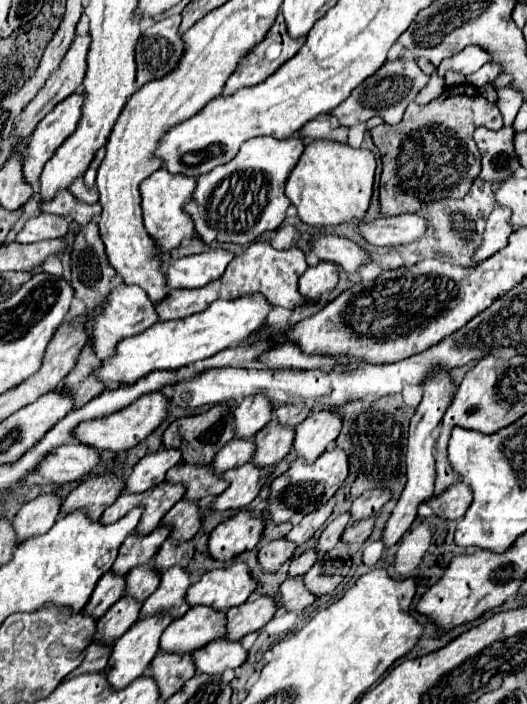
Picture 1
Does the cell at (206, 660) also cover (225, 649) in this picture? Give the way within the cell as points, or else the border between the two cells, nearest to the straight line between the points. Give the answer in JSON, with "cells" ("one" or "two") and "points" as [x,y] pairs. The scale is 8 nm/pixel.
{"cells":"one","points":[[215,656]]}

